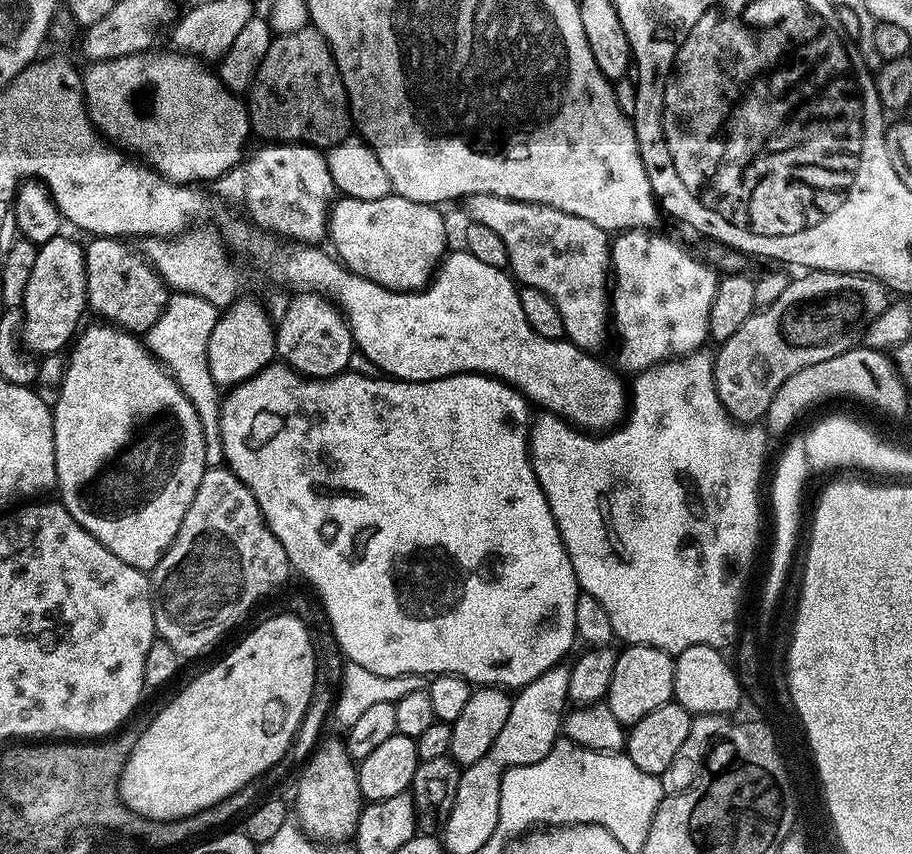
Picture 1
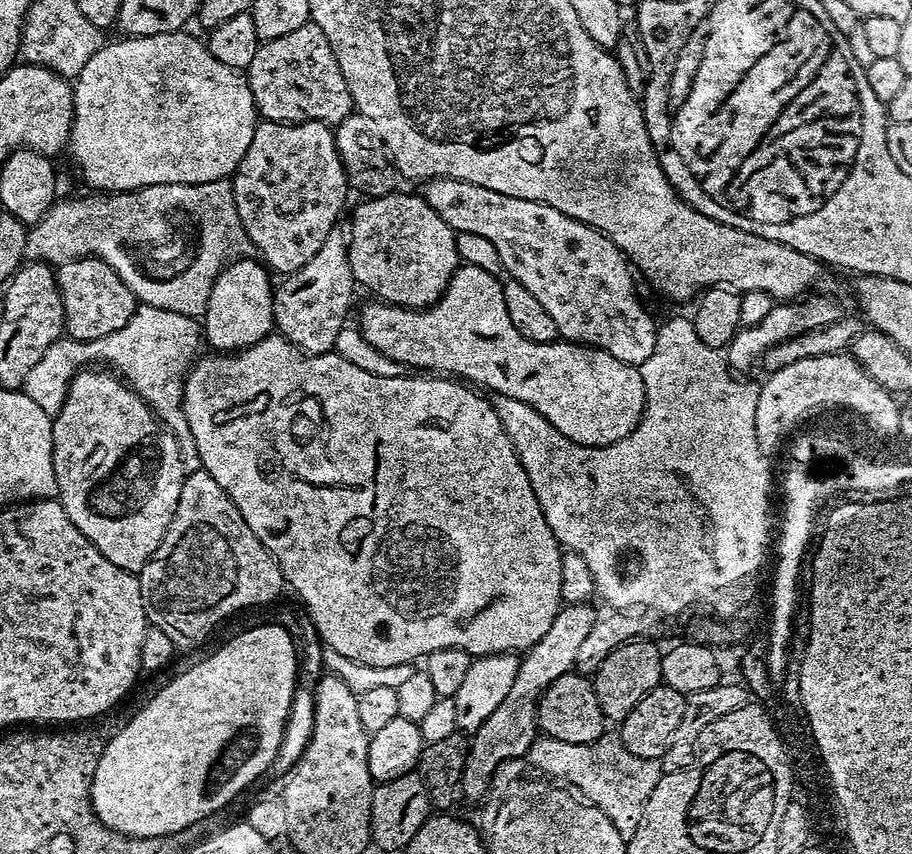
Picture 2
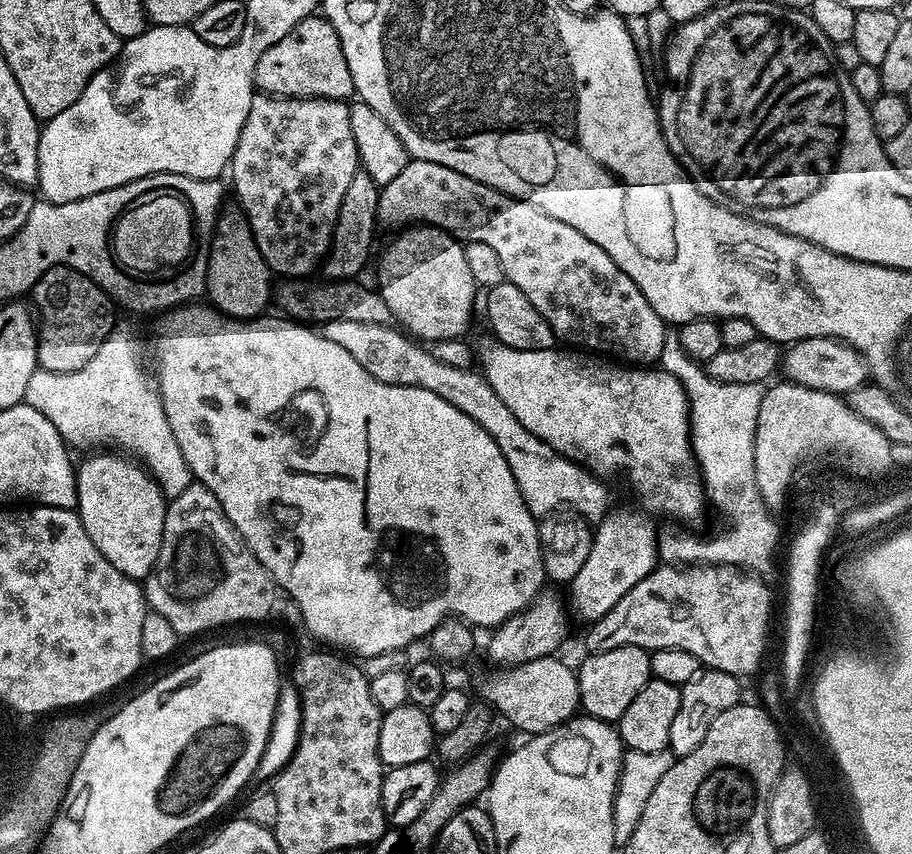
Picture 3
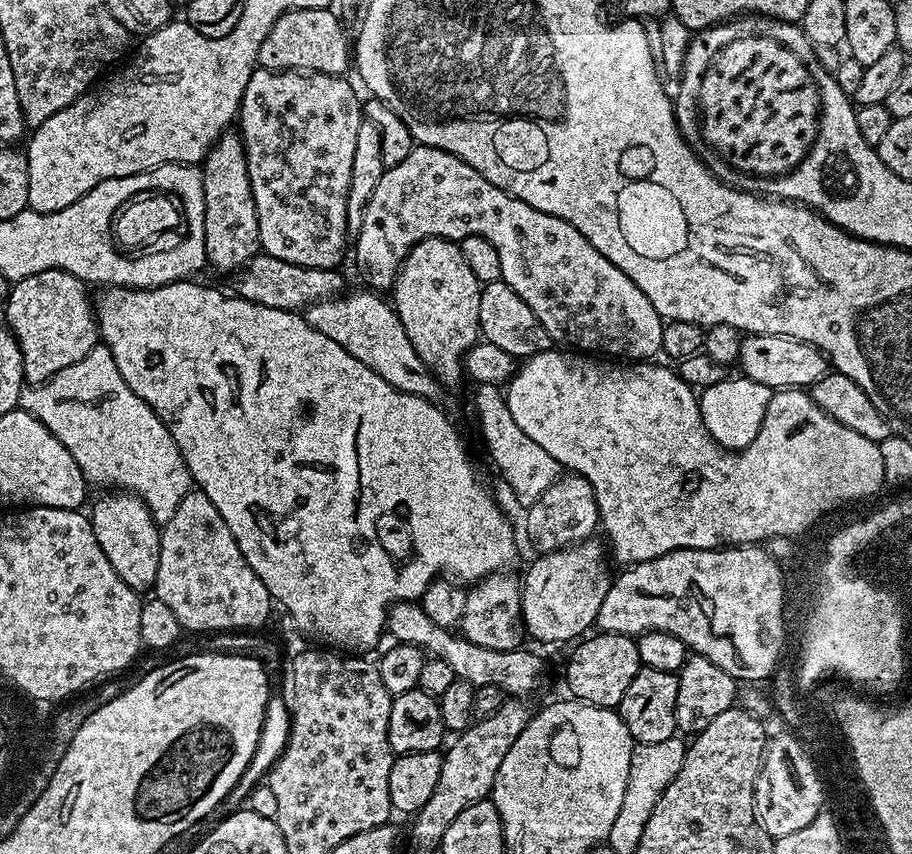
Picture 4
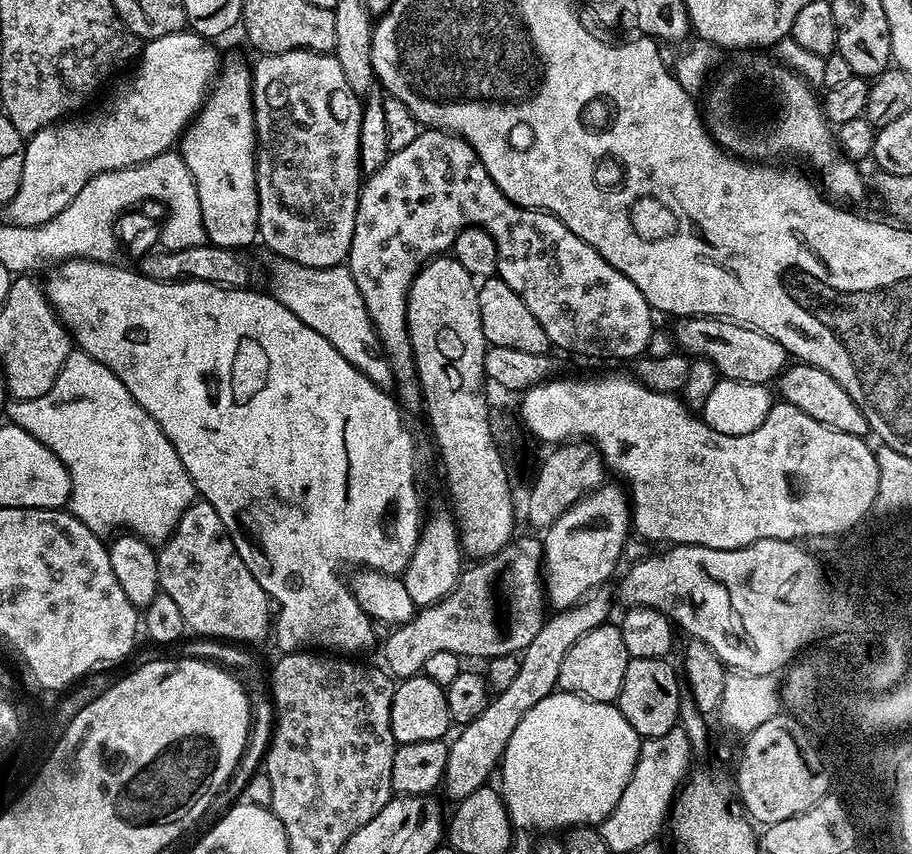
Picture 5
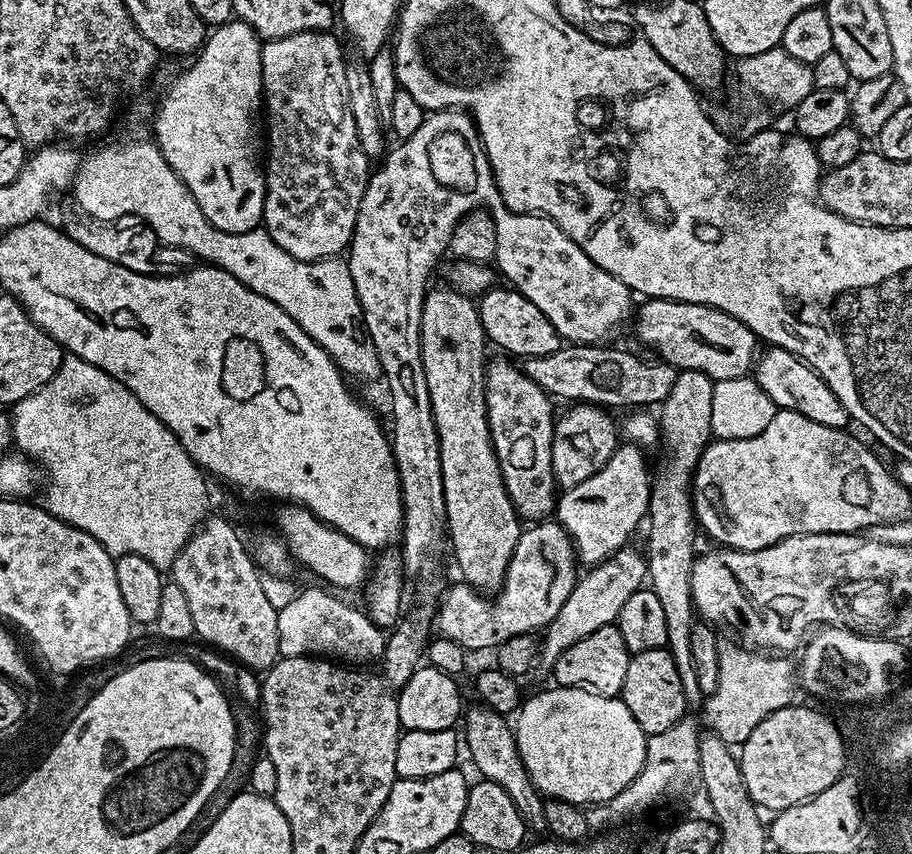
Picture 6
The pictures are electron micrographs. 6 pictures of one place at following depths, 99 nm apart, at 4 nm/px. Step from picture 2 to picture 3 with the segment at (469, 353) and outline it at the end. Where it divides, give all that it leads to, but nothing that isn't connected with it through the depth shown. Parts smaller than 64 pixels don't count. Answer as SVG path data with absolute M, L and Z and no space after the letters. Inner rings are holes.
M492 342L489 348L479 349L478 364L510 414L555 452L583 464L601 478L625 476L629 486L652 512L665 512L676 520L685 520L688 526L702 519L706 509L704 482L700 479L700 466L692 449L688 393L678 378L652 366L621 366L588 354L572 357L560 351L556 348L514 350Z

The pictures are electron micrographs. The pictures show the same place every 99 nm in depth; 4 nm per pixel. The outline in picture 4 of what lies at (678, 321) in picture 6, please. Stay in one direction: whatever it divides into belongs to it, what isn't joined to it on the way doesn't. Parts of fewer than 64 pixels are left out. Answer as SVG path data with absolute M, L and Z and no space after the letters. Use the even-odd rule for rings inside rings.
M778 334L745 335L740 341L739 366L747 379L762 382L762 386L773 390L786 388L808 390L830 371L828 357L811 343L807 344L798 338Z

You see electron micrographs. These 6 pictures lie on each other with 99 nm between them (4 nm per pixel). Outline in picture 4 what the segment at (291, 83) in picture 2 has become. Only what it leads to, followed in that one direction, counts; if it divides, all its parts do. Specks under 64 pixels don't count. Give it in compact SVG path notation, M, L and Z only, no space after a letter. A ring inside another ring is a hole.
M289 8L266 34L257 65L271 72L321 72L344 76L350 68L350 36L340 25L341 17L332 8Z

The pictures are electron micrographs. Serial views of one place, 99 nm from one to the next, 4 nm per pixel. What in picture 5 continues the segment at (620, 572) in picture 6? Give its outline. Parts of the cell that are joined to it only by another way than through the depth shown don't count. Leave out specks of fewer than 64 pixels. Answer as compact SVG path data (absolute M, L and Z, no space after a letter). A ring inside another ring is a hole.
M597 590L578 601L573 608L561 608L552 614L556 616L549 615L545 619L542 630L534 634L530 646L526 646L519 657L520 665L514 682L506 690L495 693L489 699L486 710L482 710L482 714L474 718L474 722L463 725L457 731L460 733L451 737L442 792L445 792L452 802L465 800L470 794L474 794L474 790L489 783L488 775L497 771L518 722L526 718L526 710L530 710L530 706L538 706L542 698L557 691L558 670L570 646L574 646L574 642L578 642L582 634L590 634L590 630L609 623L608 611L611 608L612 604L604 590Z

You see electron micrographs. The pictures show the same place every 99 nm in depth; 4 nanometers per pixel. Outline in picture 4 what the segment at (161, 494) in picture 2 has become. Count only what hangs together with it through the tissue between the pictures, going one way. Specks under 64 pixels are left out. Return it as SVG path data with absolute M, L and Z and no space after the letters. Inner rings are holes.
M123 490L100 494L90 511L94 538L102 546L102 554L110 558L110 566L118 570L118 578L126 582L137 594L155 589L160 557L160 528L139 496Z

